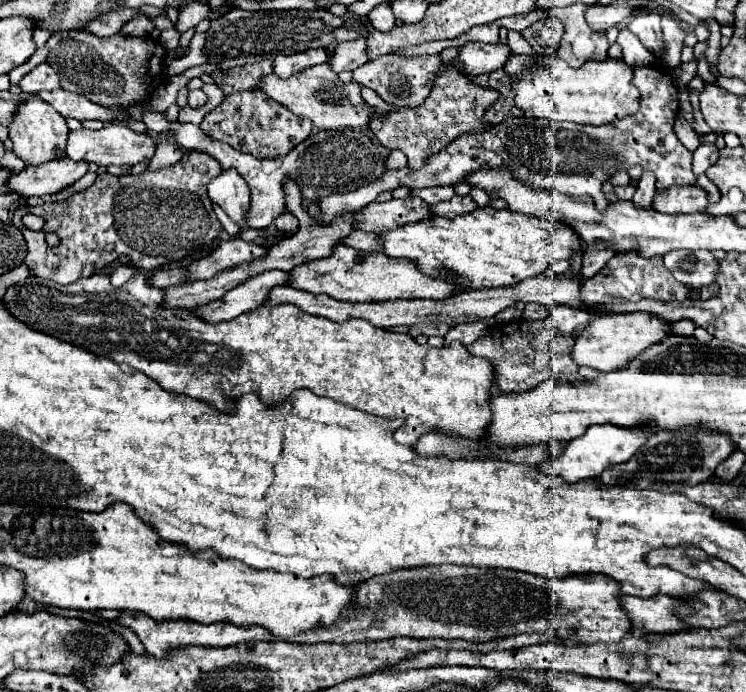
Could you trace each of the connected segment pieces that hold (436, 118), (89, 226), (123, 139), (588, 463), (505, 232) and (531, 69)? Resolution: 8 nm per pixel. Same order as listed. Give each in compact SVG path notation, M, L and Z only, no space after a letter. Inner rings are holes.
M445 48L439 58L441 58L441 66L445 66L445 70L441 70L441 74L437 74L431 94L427 96L427 100L417 106L417 108L399 108L393 106L383 118L371 118L369 126L375 132L375 136L379 138L379 142L391 150L399 148L405 152L407 160L409 160L409 168L411 170L419 170L427 164L427 160L433 154L439 154L443 148L447 148L453 140L457 140L459 136L465 134L475 134L475 132L483 132L489 130L491 124L487 124L485 112L499 100L499 90L495 88L483 88L477 86L475 82L471 82L467 76L457 74L457 70L453 66L447 66L449 62L457 57L458 48Z
M185 152L177 164L155 172L143 172L139 176L99 174L93 186L73 194L65 202L19 206L13 224L27 242L25 266L33 276L71 284L103 270L121 254L127 254L131 264L143 270L155 270L179 260L199 260L213 252L223 234L207 194L207 184L221 172L219 162L209 154ZM23 212L41 216L45 228L39 232L27 230L21 222ZM47 234L57 234L59 244L49 246L45 242Z
M115 122L115 124L105 124L101 130L75 130L69 132L69 142L67 142L67 156L73 160L87 160L95 162L99 166L135 166L139 162L151 160L155 154L155 138L149 134L137 134L133 132L127 124Z
M591 426L581 438L575 438L573 442L567 442L563 452L557 458L545 460L541 462L537 468L541 474L547 476L559 476L567 482L579 482L579 480L587 480L587 478L599 478L599 474L615 464L627 462L643 444L645 438L649 438L645 434L645 430L621 430L619 426Z
M491 206L475 208L469 214L461 214L455 218L439 218L431 216L421 222L405 224L395 230L385 230L377 234L381 242L381 252L387 258L415 258L423 270L437 270L437 266L445 266L445 270L453 270L453 274L461 274L461 278L469 278L473 282L471 288L497 288L497 286L511 286L525 278L543 274L549 264L555 260L571 258L573 250L577 248L575 232L567 224L553 224L545 218L535 218L519 212L511 212L507 208L495 210Z
M511 54L503 70L513 82L511 88L515 92L517 108L527 116L599 126L637 112L639 92L635 86L631 86L633 68L627 66L623 60L591 60L585 62L581 68L571 68L557 54Z

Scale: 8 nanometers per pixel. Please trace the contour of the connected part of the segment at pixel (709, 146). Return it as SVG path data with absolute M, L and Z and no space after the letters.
M703 142L693 154L693 172L701 174L719 160L719 148L713 142Z

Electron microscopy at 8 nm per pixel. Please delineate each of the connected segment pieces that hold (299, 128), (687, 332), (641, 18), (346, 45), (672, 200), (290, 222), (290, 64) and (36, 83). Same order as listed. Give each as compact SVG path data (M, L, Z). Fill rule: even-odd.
M241 90L233 92L215 110L205 114L201 130L219 142L253 154L255 158L277 158L303 142L311 134L313 122L293 114L289 108L269 98L263 90Z
M683 319L678 322L674 322L671 325L671 331L674 335L689 337L693 335L696 326L691 320Z
M641 12L631 22L627 28L641 40L641 44L653 52L655 56L663 56L663 46L661 46L661 24L659 24L659 14L657 12Z
M359 38L357 42L343 42L341 46L337 46L329 60L329 66L333 72L341 72L341 70L355 70L365 62L367 62L365 38Z
M699 184L693 186L673 186L665 194L657 194L653 208L665 214L693 214L705 212L709 206L709 192Z
M285 212L283 218L277 218L275 220L275 226L281 234L295 234L297 232L297 226L299 226L299 220L291 214L291 212Z
M303 50L297 54L279 54L273 60L273 72L279 78L291 78L307 68L327 62L327 50Z
M39 64L29 74L25 74L17 86L29 94L39 92L39 90L57 90L59 78L49 64Z

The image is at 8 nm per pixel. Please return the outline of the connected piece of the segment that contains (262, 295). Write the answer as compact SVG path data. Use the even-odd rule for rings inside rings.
M283 270L261 272L257 276L247 278L233 290L229 290L225 298L201 306L201 314L205 314L209 322L223 322L229 318L237 318L237 314L243 314L245 310L255 310L257 306L265 304L269 292L275 286L289 286L289 280L291 280L291 272L283 272Z

